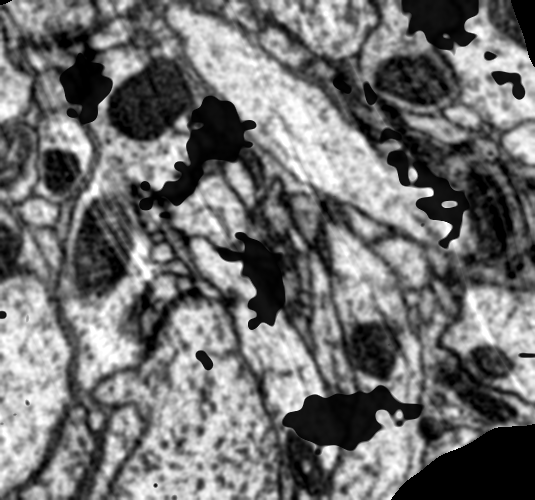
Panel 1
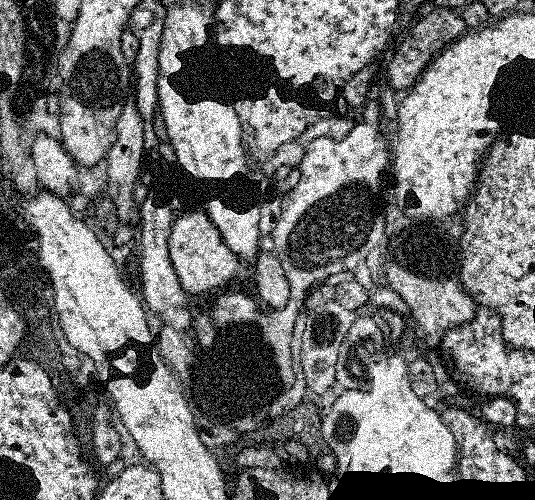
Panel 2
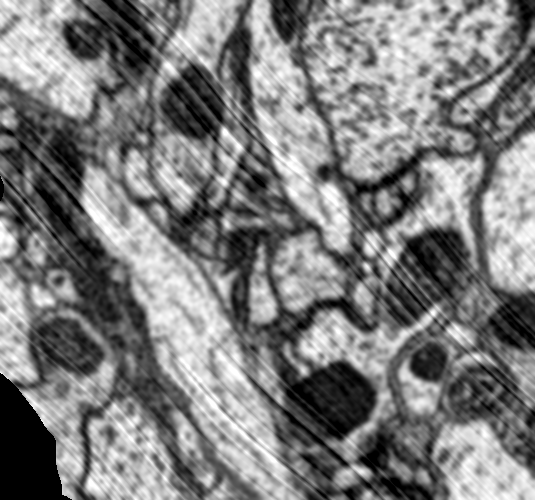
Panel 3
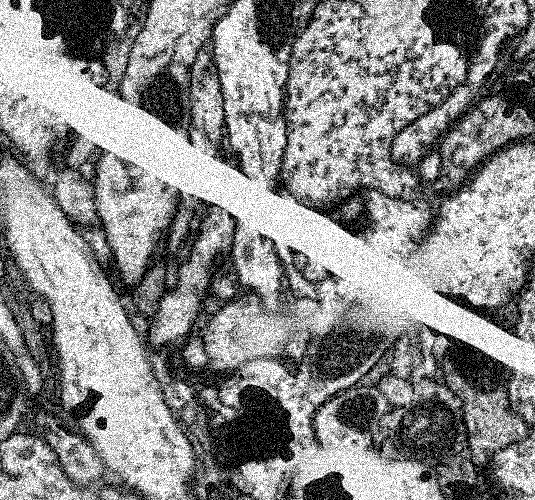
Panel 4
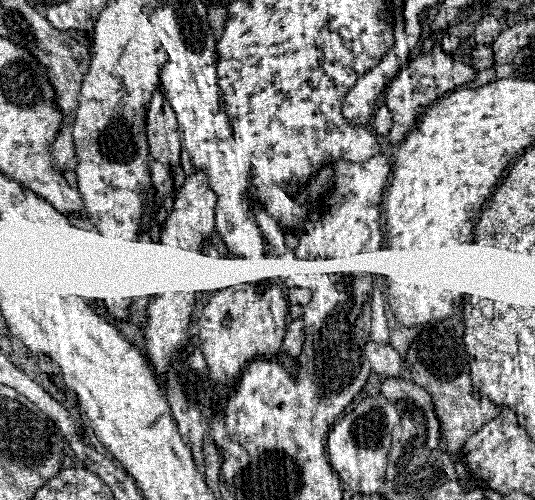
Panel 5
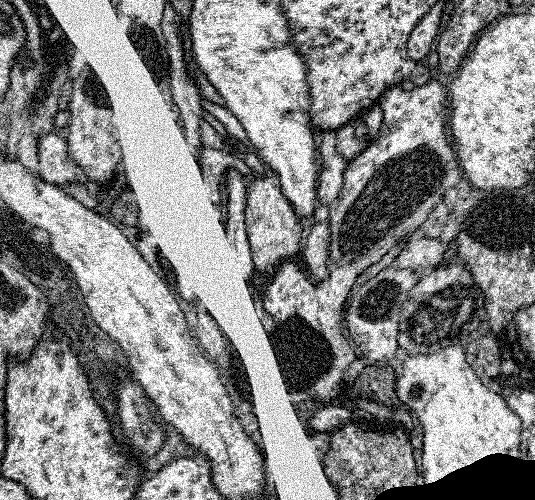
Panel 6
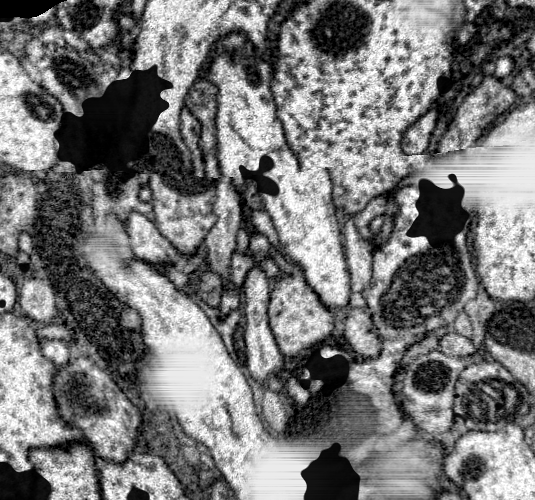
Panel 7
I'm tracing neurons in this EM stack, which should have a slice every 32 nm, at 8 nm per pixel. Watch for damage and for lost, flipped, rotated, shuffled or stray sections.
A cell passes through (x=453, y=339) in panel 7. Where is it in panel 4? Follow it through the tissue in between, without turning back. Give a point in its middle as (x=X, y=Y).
(x=400, y=393)

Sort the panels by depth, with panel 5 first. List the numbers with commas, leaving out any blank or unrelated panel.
5, 4, 1, 3, 6, 7, 2

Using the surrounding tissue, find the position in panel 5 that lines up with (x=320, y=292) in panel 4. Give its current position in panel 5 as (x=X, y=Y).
(x=311, y=281)

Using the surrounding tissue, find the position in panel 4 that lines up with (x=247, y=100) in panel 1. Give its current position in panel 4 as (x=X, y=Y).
(x=149, y=416)

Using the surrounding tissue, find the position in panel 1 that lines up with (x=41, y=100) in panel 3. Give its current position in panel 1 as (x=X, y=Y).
(x=519, y=295)

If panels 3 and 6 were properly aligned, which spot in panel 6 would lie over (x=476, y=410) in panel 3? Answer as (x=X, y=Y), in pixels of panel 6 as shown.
(x=442, y=341)

